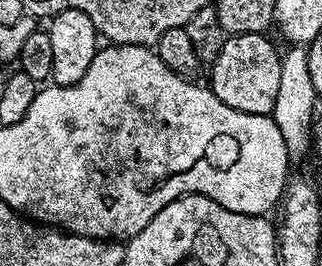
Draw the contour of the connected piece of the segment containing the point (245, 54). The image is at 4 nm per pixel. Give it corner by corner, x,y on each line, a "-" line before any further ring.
234,34
225,37
218,60
210,64
212,82
210,89
222,104
230,104
238,112
271,115
274,100
278,100
278,80
282,76
280,60
282,54
272,47
264,34

